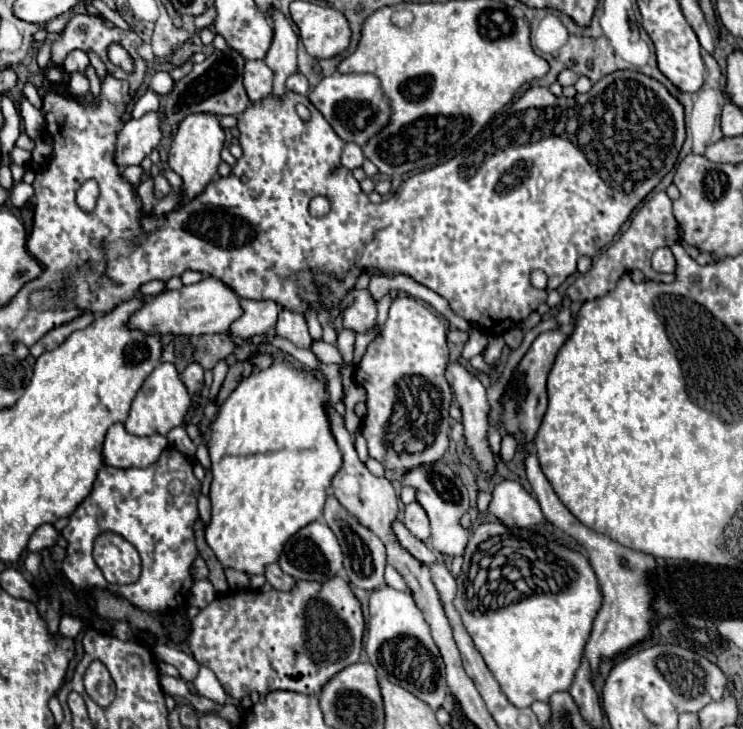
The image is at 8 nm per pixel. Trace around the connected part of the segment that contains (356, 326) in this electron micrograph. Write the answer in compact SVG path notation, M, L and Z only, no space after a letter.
M351 288L347 292L351 296L351 304L343 310L343 326L351 328L355 332L365 332L367 328L375 326L375 318L377 318L377 302L371 296L371 292L365 290L357 290Z

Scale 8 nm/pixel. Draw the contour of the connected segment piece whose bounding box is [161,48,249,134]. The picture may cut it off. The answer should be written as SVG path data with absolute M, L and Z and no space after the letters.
M233 48L213 50L213 54L205 58L205 62L195 64L191 74L175 82L173 90L165 96L163 104L169 104L169 106L161 110L161 130L173 134L179 122L187 114L209 112L209 114L219 114L219 116L223 114L239 116L241 112L245 112L249 102L247 102L247 92L243 88L243 66L245 66L245 58L241 56L241 52L233 52Z

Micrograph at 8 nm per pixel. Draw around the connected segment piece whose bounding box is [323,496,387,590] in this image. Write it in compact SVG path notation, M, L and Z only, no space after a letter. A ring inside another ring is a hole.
M335 496L327 498L323 520L333 530L333 534L337 536L337 540L343 548L343 568L345 568L345 574L347 574L351 586L355 586L355 588L363 586L363 590L375 590L375 588L383 586L385 584L383 572L387 566L383 542L377 536L373 536L373 532L369 532L363 524L359 524L357 518L349 516L349 512L339 504L339 500ZM365 586L371 586L371 588L365 588Z

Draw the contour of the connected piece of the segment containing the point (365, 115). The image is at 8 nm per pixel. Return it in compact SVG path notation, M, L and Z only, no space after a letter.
M333 74L323 78L309 94L311 104L325 116L335 134L345 142L365 146L385 124L389 124L389 100L381 92L381 82L373 74Z

